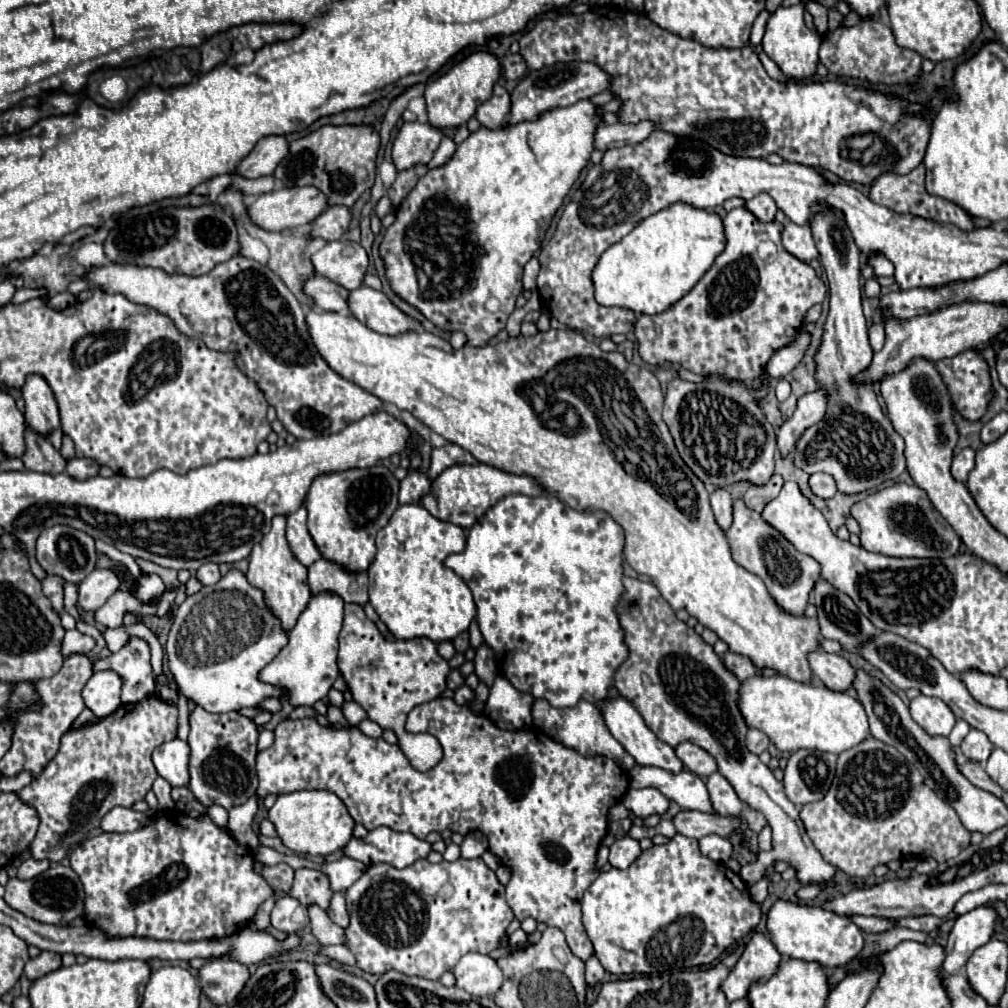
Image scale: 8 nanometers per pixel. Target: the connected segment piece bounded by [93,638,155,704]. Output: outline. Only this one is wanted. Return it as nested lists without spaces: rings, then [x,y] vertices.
[[[131,638],[117,654],[93,660],[93,672],[113,670],[123,680],[123,704],[135,704],[155,692],[155,676],[149,662],[149,646],[141,638]]]

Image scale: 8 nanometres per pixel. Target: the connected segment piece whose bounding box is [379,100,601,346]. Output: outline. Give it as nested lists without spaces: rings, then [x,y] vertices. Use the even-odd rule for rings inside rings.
[[[583,100],[567,108],[555,108],[537,122],[519,122],[499,130],[479,128],[467,142],[457,146],[457,152],[445,166],[429,170],[409,192],[409,198],[401,202],[395,212],[395,222],[387,228],[379,244],[379,256],[391,290],[437,328],[463,332],[467,346],[487,346],[489,340],[505,328],[507,318],[515,310],[515,300],[523,292],[523,268],[541,248],[541,238],[555,212],[589,162],[593,132],[595,126],[601,124],[595,110],[597,106]],[[493,296],[499,300],[495,312],[485,306]]]

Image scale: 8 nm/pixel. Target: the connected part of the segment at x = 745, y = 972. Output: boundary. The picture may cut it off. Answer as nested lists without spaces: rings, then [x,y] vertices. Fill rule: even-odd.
[[[755,932],[745,946],[745,952],[721,982],[721,992],[727,996],[729,1002],[745,998],[747,986],[753,980],[767,980],[779,966],[781,954],[777,952],[775,944],[761,932]]]

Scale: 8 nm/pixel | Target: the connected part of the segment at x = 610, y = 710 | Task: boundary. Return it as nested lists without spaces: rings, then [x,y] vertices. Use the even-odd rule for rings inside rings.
[[[615,698],[615,700],[601,700],[597,702],[603,716],[605,716],[605,724],[609,728],[609,732],[623,744],[623,748],[637,760],[637,764],[641,766],[657,766],[657,768],[663,768],[667,772],[673,772],[673,774],[679,774],[683,770],[683,764],[679,762],[679,758],[675,756],[673,748],[665,742],[661,742],[643,722],[641,714],[631,706],[631,702],[627,702],[625,698]]]

